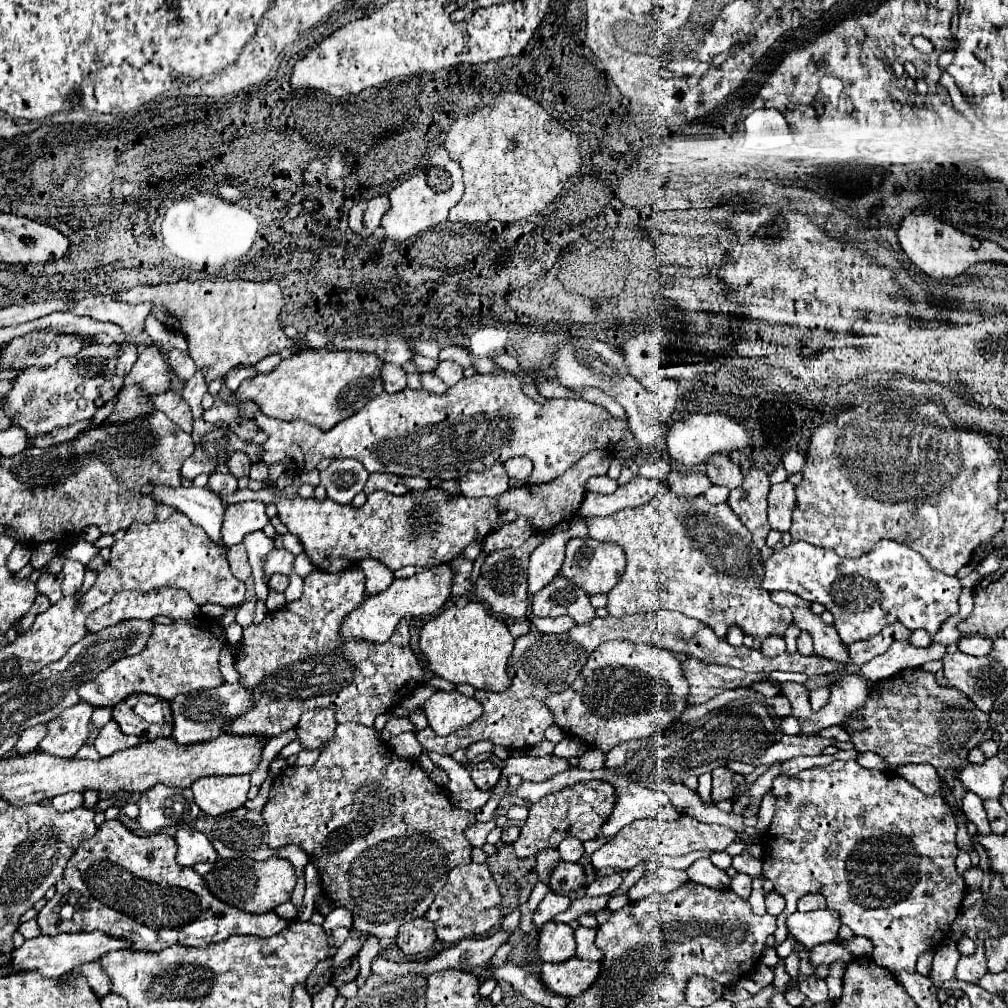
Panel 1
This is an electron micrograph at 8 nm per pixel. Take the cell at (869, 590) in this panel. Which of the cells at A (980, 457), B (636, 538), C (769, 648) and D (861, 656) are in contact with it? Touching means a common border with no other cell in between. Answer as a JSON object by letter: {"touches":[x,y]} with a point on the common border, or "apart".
{"A":{"touches":[873,547]},"B":{"touches":[761,579]},"C":"apart","D":{"touches":[880,631]}}

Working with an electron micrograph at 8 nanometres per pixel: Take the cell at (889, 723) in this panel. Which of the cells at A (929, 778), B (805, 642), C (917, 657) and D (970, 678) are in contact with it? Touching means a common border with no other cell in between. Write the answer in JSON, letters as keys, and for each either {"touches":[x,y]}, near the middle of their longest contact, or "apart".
{"A":{"touches":[919,763]},"B":"apart","C":{"touches":[907,668]},"D":{"touches":[967,696]}}

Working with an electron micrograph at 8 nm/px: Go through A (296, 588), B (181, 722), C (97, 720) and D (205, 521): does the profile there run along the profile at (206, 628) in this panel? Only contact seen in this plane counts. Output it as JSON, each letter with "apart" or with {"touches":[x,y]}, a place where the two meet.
{"A":"apart","B":{"touches":[196,690]},"C":{"touches":[103,707]},"D":"apart"}

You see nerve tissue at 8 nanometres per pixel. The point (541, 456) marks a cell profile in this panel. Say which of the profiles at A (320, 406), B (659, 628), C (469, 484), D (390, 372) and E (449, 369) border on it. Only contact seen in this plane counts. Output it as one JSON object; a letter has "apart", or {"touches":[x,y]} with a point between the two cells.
{"A":{"touches":[316,426]},"B":"apart","C":{"touches":[481,471]},"D":{"touches":[394,392]},"E":{"touches":[455,383]}}

